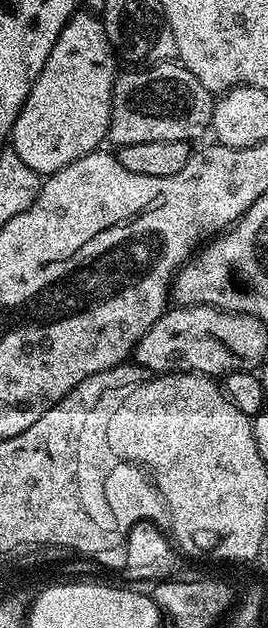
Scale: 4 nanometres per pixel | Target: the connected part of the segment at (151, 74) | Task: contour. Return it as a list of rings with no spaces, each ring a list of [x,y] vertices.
[[[177,61],[159,62],[153,66],[145,68],[127,69],[127,74],[119,73],[114,79],[114,87],[112,88],[112,116],[110,117],[109,141],[115,147],[127,146],[128,144],[148,144],[148,140],[176,140],[177,142],[193,143],[194,138],[198,138],[202,133],[210,130],[210,121],[212,120],[212,112],[216,101],[215,95],[211,94],[208,88],[204,88],[204,84],[200,84],[200,80],[196,80],[196,76],[192,76],[192,72],[188,72],[186,67]]]

